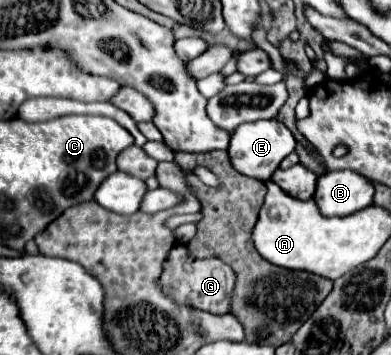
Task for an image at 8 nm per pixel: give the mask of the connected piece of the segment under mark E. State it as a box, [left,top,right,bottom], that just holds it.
[229,119,295,181]

